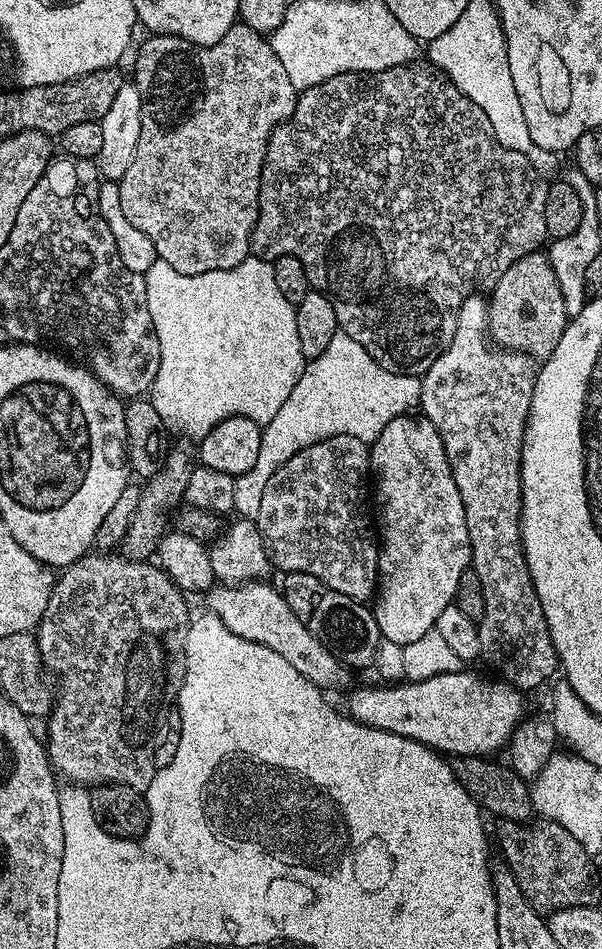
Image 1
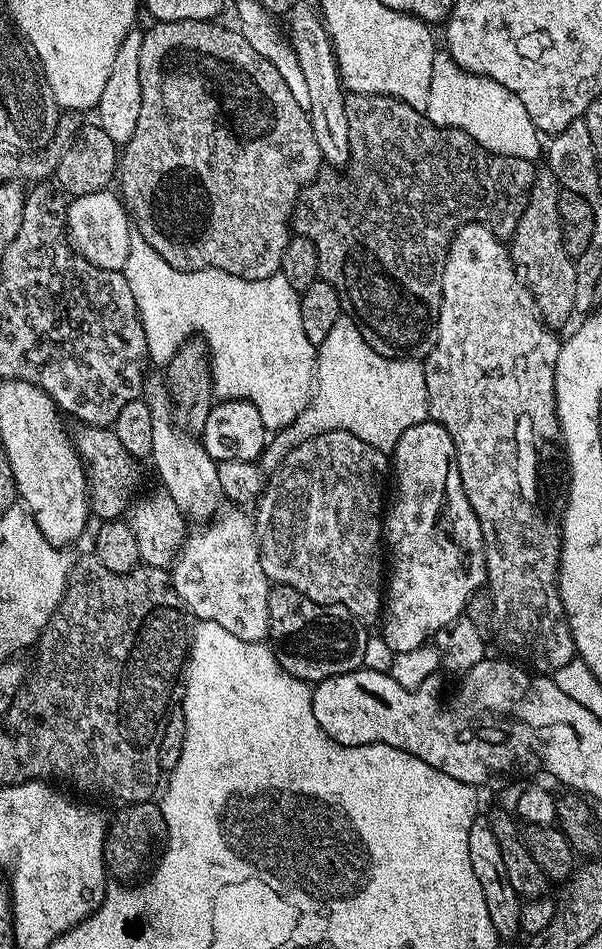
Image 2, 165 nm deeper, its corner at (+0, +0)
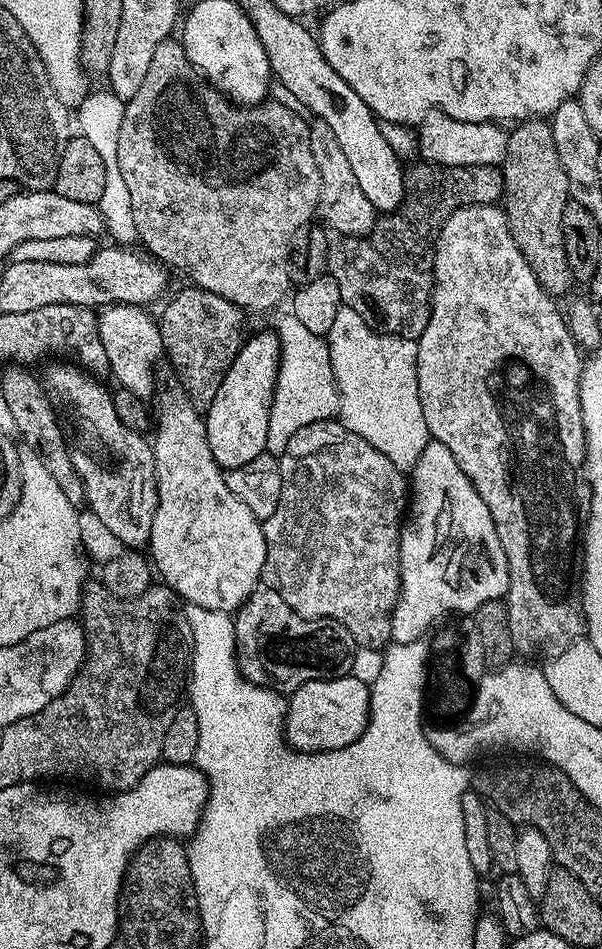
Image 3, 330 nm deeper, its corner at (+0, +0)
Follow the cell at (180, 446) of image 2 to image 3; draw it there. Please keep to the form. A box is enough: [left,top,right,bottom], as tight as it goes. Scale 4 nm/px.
[98,304,164,398]

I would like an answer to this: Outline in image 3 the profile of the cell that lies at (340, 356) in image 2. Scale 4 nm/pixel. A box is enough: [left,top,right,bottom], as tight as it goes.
[326,306,430,470]

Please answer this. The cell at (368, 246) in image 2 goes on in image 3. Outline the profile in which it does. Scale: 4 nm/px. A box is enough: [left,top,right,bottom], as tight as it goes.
[327,162,504,339]

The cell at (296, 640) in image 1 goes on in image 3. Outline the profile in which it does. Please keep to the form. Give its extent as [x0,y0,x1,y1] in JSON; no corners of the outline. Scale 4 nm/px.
[150,386,266,613]

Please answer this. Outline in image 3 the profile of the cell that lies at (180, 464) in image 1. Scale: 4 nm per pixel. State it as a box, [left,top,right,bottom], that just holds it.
[158,286,245,410]

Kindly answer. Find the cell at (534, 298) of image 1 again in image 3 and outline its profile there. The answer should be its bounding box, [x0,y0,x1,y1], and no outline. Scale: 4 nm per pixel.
[502,118,574,298]

